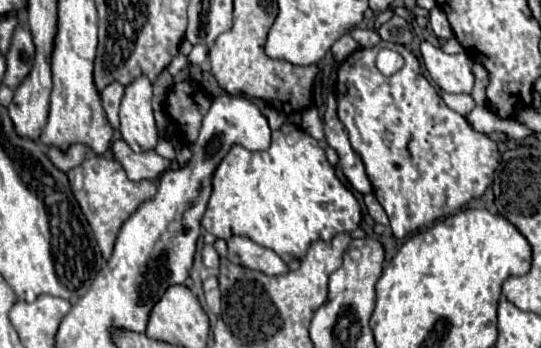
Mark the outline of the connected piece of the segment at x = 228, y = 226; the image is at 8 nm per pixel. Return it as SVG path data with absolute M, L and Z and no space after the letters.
M285 124L273 132L267 152L249 152L243 146L233 146L223 162L213 172L213 192L201 218L201 224L215 238L229 240L231 236L247 236L259 246L273 250L281 260L303 260L307 248L315 240L331 240L339 232L353 232L361 224L361 206L353 192L341 184L335 168L325 156L325 142L315 140L303 128Z

